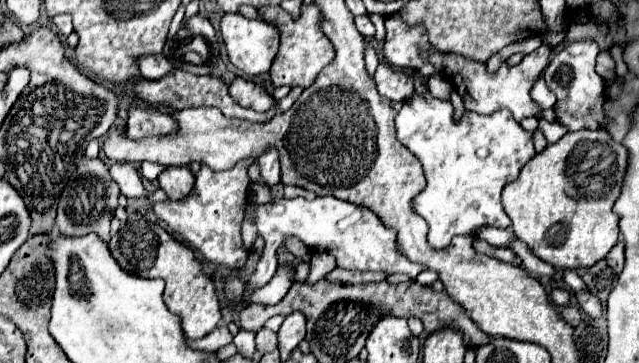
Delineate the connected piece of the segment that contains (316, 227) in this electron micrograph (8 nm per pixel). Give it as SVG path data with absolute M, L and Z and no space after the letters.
M296 197L296 199L276 199L260 207L246 207L248 215L254 215L254 223L258 233L266 241L266 257L260 257L254 275L248 279L248 293L250 289L262 287L270 281L276 271L278 259L276 251L284 243L286 237L298 237L308 249L318 253L328 251L336 257L338 267L344 269L360 269L360 271L384 271L384 273L406 273L416 279L426 267L420 263L408 261L408 257L400 251L396 231L386 227L368 207L352 205L348 201L340 201L336 197L316 197L312 201Z

